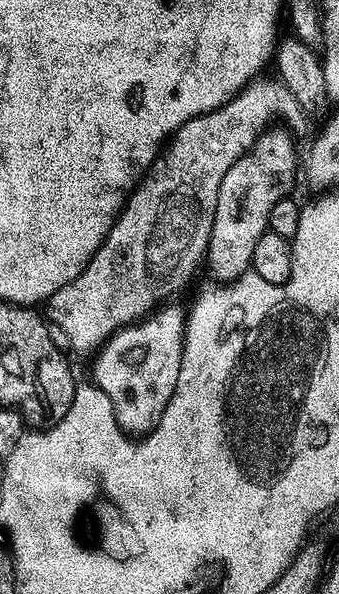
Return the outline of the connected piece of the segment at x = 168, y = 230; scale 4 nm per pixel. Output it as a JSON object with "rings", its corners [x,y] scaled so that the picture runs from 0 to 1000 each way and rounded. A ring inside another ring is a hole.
{"rings":[[[755,130],[673,173],[658,173],[602,194],[546,204],[519,217],[510,232],[484,246],[451,271],[451,278],[398,313],[363,357],[345,365],[333,386],[286,419],[286,426],[251,446],[251,453],[204,480],[180,480],[168,493],[136,505],[133,530],[147,542],[180,547],[204,566],[209,591],[289,593],[292,586],[378,544],[413,537],[460,522],[501,497],[516,495],[602,441],[617,399],[628,386],[628,365],[640,352],[640,325],[664,291],[687,285],[699,269],[740,253],[740,246],[773,232],[820,194],[847,194],[873,185],[870,165],[820,131]]]}

